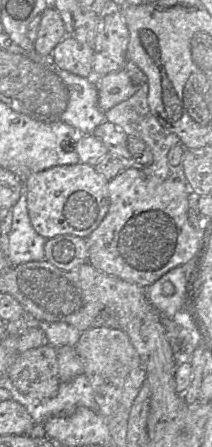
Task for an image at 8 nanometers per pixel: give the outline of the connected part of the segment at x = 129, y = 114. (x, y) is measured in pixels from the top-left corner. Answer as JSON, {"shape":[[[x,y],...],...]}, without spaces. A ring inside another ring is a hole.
{"shape":[[[128,59],[126,60],[124,70],[129,74],[133,83],[137,86],[137,91],[130,98],[106,110],[105,119],[119,127],[128,136],[137,137],[150,147],[153,154],[153,161],[148,166],[141,167],[145,174],[158,177],[160,179],[170,178],[172,174],[170,172],[167,155],[169,150],[173,146],[180,144],[181,141],[176,134],[169,132],[162,127],[151,113],[148,105],[149,87],[147,78],[143,74],[142,70],[134,62]]]}

